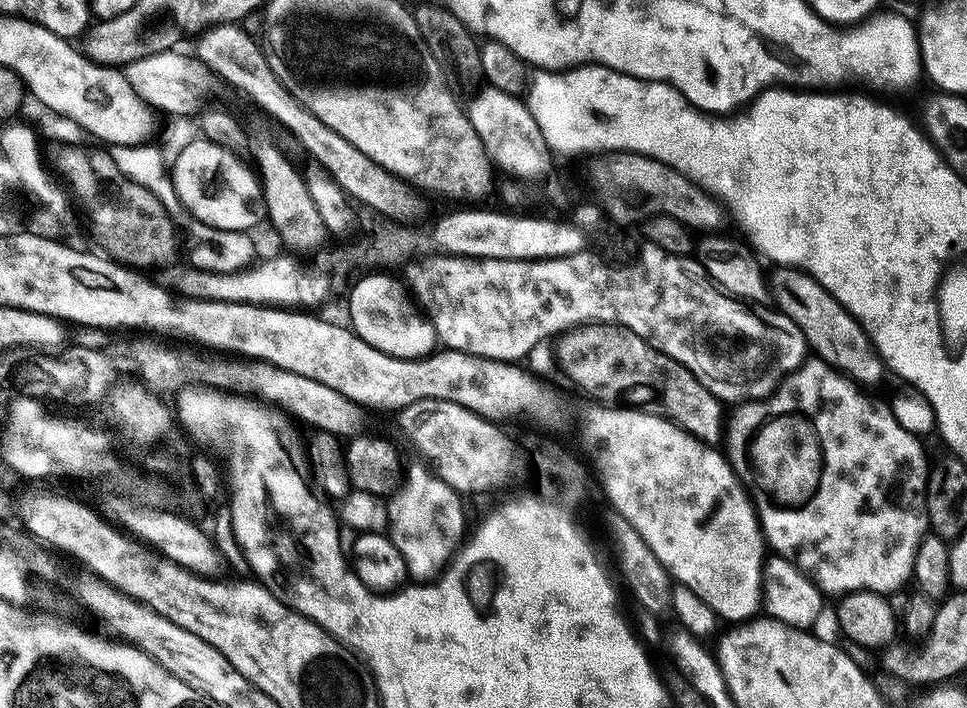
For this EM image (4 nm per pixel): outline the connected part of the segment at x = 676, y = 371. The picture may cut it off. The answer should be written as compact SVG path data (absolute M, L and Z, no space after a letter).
M585 322L561 332L555 344L561 370L582 391L589 392L593 401L609 406L655 406L667 420L673 420L704 443L721 443L726 428L721 401L686 366L654 350L634 330L626 330L620 324Z

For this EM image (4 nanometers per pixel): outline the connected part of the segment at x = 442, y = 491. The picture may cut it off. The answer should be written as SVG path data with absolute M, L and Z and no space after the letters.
M431 478L410 489L397 502L396 513L393 511L390 516L390 539L404 558L407 575L416 579L413 581L435 581L457 555L466 536L464 504L460 500L463 500L461 493L442 480Z

